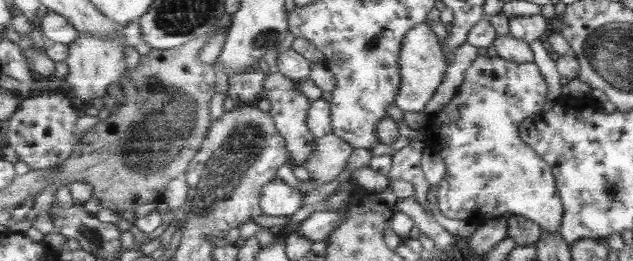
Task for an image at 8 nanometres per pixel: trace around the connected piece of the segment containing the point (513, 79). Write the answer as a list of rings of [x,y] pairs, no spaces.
[[[488,55],[479,56],[477,61],[473,64],[473,67],[467,71],[465,77],[465,83],[461,85],[461,91],[457,93],[457,97],[451,101],[451,103],[441,112],[435,114],[432,118],[429,118],[427,122],[429,142],[433,149],[440,153],[449,167],[449,176],[447,176],[446,183],[444,183],[439,190],[439,206],[442,213],[451,217],[452,219],[461,220],[476,220],[479,225],[488,222],[489,220],[499,219],[501,217],[513,218],[514,216],[522,216],[535,221],[541,225],[541,228],[549,234],[560,233],[565,220],[565,207],[563,197],[561,197],[560,189],[558,185],[558,179],[554,173],[553,166],[549,164],[547,160],[539,152],[537,148],[532,146],[521,137],[520,129],[525,120],[531,116],[535,116],[541,113],[547,105],[547,99],[549,99],[549,83],[541,71],[541,67],[535,62],[531,63],[517,63],[514,61],[507,61],[507,59],[497,56],[490,57]]]

